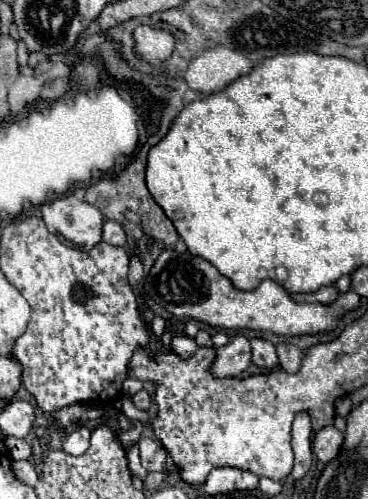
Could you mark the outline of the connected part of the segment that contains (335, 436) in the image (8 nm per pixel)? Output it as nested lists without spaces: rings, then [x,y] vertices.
[[[323,427],[321,431],[315,433],[313,453],[317,455],[319,461],[329,463],[339,455],[341,445],[343,445],[343,433],[337,431],[335,427]]]

